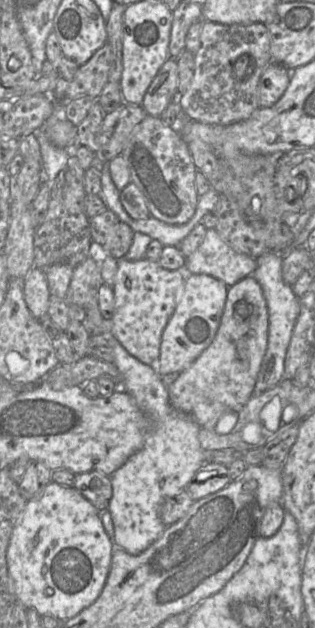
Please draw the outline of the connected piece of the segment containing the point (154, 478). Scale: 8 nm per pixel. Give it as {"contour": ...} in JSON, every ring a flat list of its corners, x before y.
{"contour":[[111,332,101,336,113,348,113,364,120,373,121,388,134,399,146,421,146,437,142,446,110,475,112,497,108,505,116,545,131,555,138,555,155,542,167,527,158,515,162,500,186,490,197,471,207,463,206,452,198,439,199,424,191,415,171,405,167,387,157,373,157,367,142,363,130,355]]}

